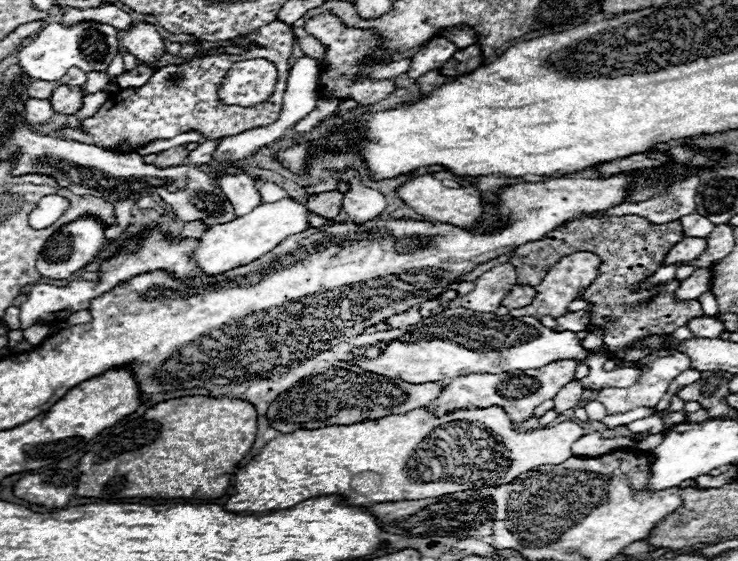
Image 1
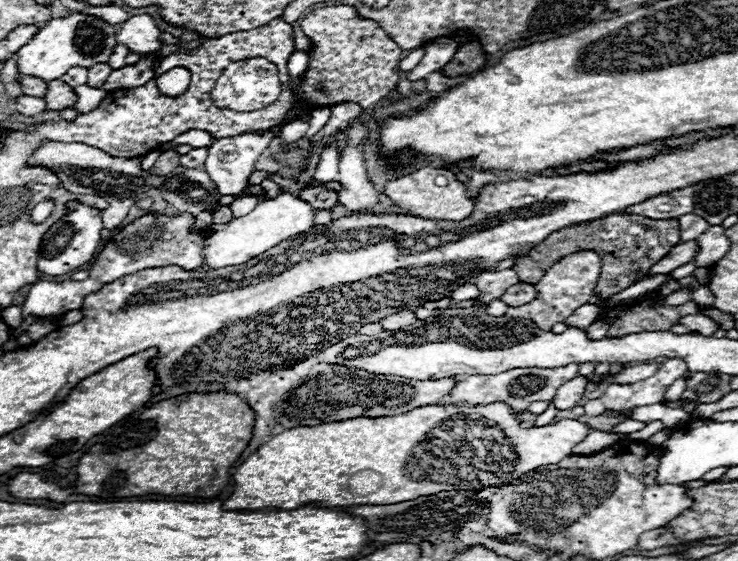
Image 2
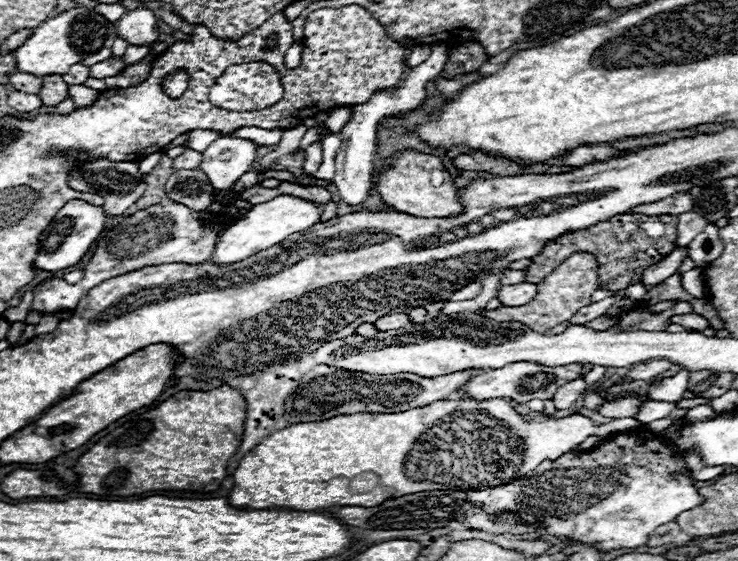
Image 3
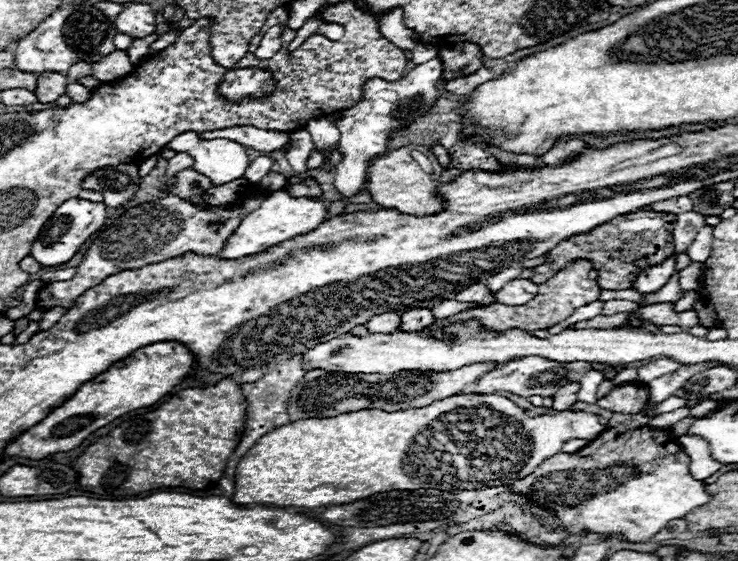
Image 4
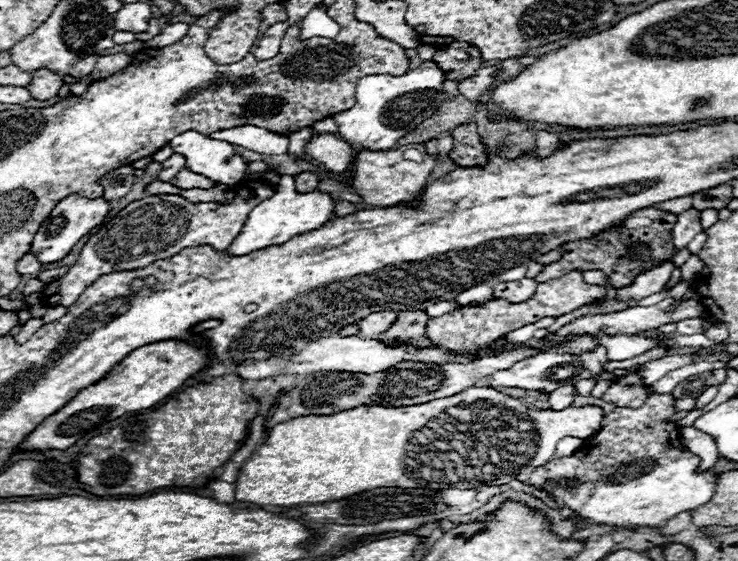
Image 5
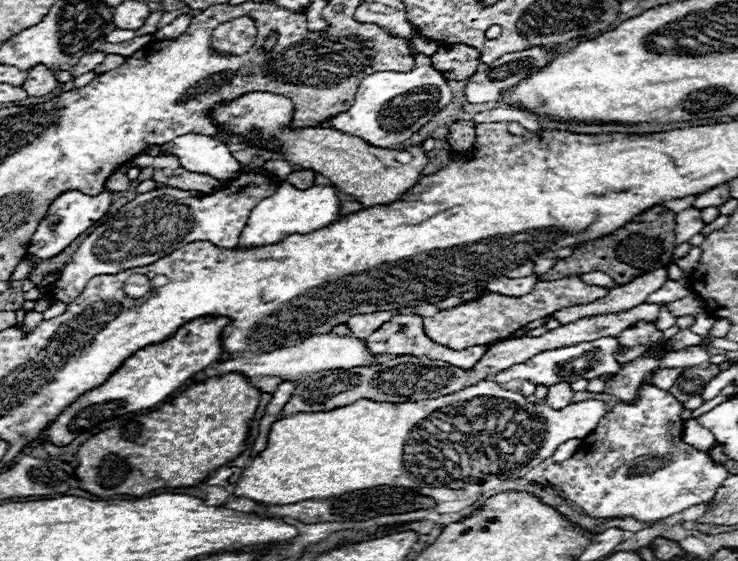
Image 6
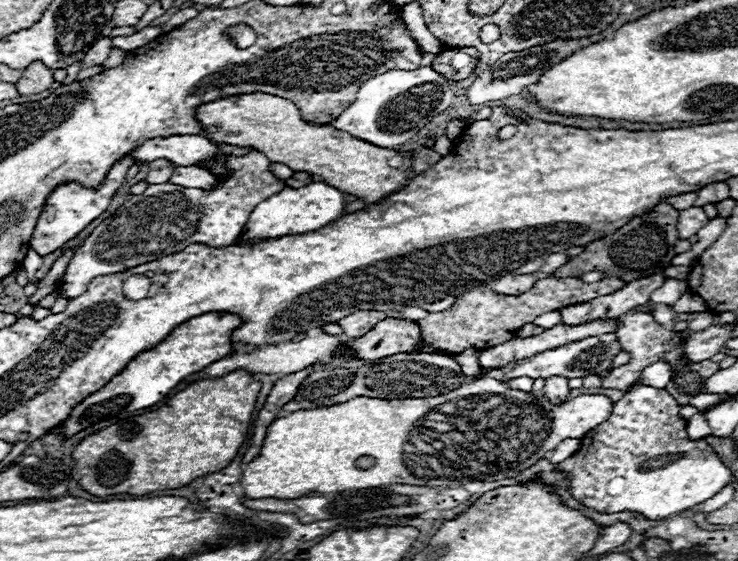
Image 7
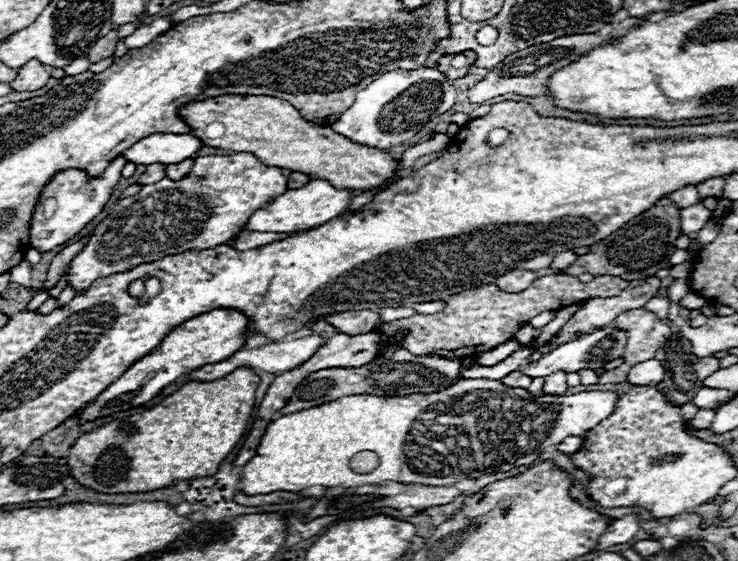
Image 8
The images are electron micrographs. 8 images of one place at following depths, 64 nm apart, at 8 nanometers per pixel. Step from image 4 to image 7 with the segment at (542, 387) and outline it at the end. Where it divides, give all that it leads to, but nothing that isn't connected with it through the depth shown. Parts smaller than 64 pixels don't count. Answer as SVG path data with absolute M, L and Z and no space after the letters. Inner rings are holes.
M606 332L600 336L592 336L592 338L584 338L578 342L570 342L552 350L544 350L524 362L518 362L514 368L510 368L506 374L502 374L500 380L510 380L510 378L518 378L518 376L530 376L530 378L550 378L550 376L564 376L564 378L582 378L586 374L600 374L600 372L608 372L610 370L610 362L614 360L614 356L622 352L622 344L618 340L616 332Z

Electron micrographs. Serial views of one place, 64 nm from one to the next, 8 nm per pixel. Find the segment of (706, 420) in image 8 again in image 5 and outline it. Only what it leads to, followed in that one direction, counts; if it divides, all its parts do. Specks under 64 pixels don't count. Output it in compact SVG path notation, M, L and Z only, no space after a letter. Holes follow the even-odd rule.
M688 426L688 428L680 430L680 442L690 452L700 456L700 470L712 468L714 462L718 460L718 450L716 450L714 440L706 433L696 430L694 426Z

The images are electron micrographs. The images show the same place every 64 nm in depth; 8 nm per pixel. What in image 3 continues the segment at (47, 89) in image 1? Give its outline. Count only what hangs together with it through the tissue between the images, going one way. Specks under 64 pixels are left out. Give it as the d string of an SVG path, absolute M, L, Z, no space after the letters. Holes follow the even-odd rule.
M12 74L8 78L8 86L14 88L14 90L20 90L20 92L28 92L28 94L40 94L40 88L42 88L42 80L34 74Z

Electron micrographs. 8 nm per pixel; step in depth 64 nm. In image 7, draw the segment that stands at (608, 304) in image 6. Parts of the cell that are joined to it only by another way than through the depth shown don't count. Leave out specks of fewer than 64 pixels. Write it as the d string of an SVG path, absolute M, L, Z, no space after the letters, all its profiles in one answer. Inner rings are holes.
M652 274L648 278L640 278L636 282L626 284L616 294L608 294L604 298L594 298L592 302L584 302L580 306L568 306L568 310L560 310L566 326L580 326L584 322L618 318L638 306L650 302L650 294L664 284L664 276Z

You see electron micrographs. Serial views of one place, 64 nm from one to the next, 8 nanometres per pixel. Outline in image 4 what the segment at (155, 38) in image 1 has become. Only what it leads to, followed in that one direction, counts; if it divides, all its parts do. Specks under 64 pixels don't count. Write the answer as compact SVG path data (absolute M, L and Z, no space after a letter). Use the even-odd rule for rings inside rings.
M130 4L126 6L120 16L116 16L114 26L118 32L128 34L132 38L142 38L148 36L156 30L156 20L152 6L148 4Z

